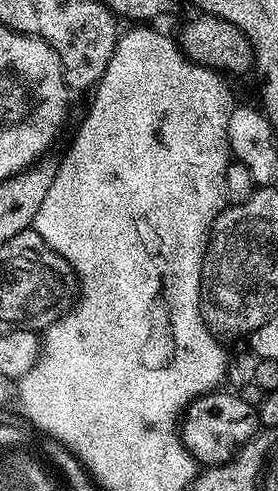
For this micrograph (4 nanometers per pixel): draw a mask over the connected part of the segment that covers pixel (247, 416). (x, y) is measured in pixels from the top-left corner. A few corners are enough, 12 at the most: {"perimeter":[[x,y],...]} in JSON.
{"perimeter":[[237,392],[197,397],[182,442],[202,467],[230,461],[260,429]]}

